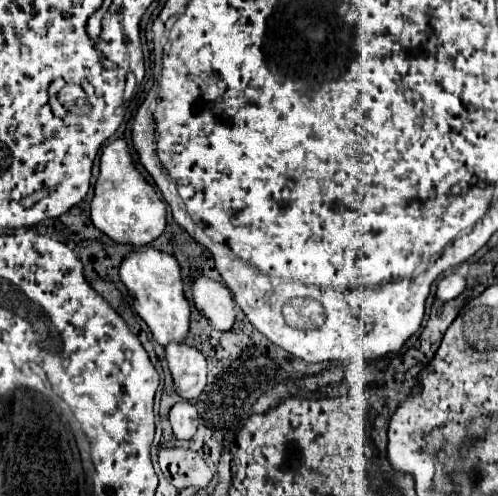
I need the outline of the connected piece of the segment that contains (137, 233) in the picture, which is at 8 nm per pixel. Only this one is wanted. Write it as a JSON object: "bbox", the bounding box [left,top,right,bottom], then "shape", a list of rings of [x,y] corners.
{"bbox":[90,137,166,245],"shape":[[[124,137],[110,141],[102,149],[100,177],[94,185],[94,199],[90,205],[90,219],[94,227],[120,243],[148,245],[154,241],[166,225],[166,201],[162,195],[142,177],[130,155],[130,145]]]}

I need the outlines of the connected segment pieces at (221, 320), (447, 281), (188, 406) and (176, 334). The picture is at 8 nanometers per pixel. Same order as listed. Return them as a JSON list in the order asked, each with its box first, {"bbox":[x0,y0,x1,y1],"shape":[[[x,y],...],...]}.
[{"bbox":[192,277,234,331],"shape":[[[200,277],[192,285],[192,299],[202,317],[218,331],[230,331],[234,325],[234,301],[226,285]]]},{"bbox":[436,273,466,301],"shape":[[[450,273],[446,275],[440,283],[438,283],[438,289],[436,289],[436,297],[442,299],[442,301],[450,301],[450,299],[456,299],[462,291],[466,289],[466,277],[464,273]]]},{"bbox":[170,401,198,439],"shape":[[[178,401],[170,409],[170,425],[178,439],[190,439],[198,427],[198,411],[190,401]]]},{"bbox":[120,247,190,345],"shape":[[[154,247],[132,249],[122,259],[120,279],[126,285],[128,293],[134,297],[136,313],[146,321],[154,339],[160,345],[166,345],[170,341],[184,341],[186,339],[188,325],[190,325],[190,305],[184,297],[180,265],[174,259],[174,255],[158,251]]]}]

